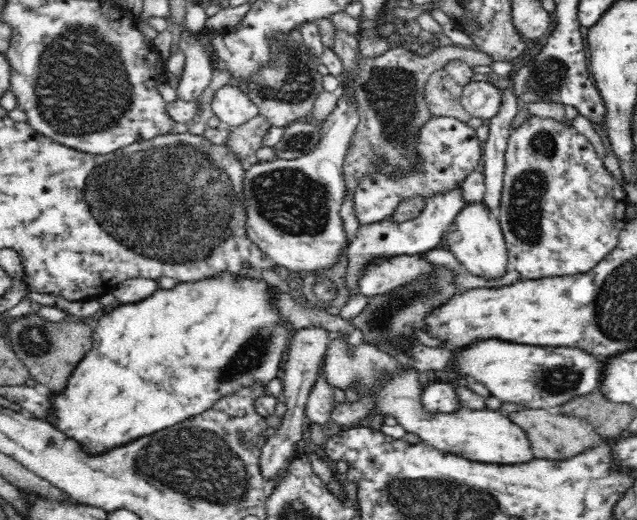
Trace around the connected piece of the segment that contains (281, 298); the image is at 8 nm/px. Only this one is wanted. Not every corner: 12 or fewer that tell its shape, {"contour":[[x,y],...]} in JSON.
{"contour":[[261,269],[276,306],[293,330],[357,333],[356,325],[326,308],[302,309],[275,269]]}

